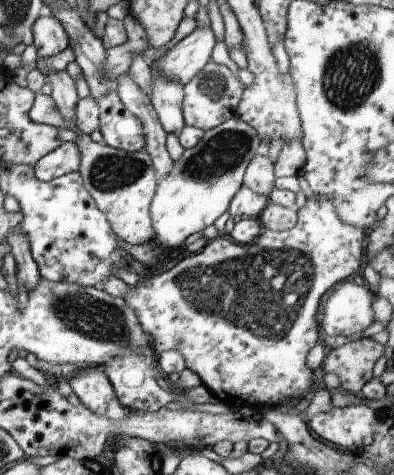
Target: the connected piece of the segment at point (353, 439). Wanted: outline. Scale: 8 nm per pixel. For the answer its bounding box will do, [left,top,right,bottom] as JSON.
[313,405,376,453]

